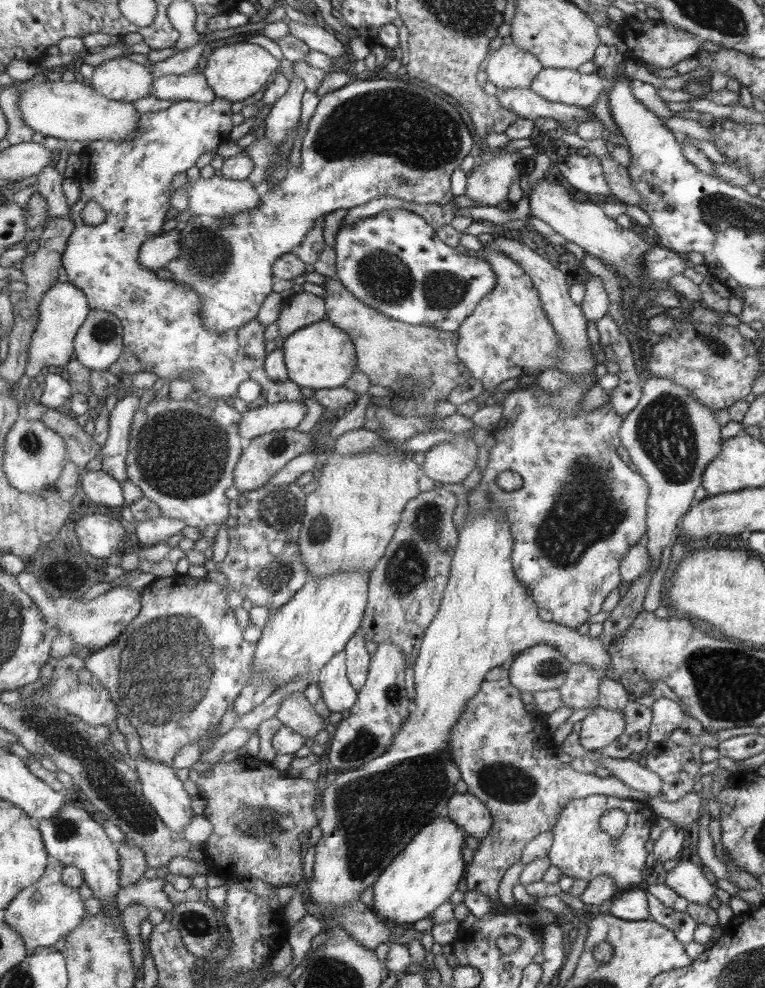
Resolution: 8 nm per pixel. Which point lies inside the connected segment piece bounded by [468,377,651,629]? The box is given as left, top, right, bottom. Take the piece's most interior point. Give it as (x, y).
(580, 510)

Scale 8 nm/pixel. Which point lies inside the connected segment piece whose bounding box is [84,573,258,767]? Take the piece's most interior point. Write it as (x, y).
(184, 654)

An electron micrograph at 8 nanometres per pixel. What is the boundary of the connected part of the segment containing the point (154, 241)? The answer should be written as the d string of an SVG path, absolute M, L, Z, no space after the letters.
M175 228L146 241L141 248L139 258L148 270L157 271L159 268L164 268L166 263L170 262L170 259L181 254L180 231Z

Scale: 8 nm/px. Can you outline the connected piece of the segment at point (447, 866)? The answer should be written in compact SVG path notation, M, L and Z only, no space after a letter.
M450 816L438 817L423 826L403 853L383 870L382 875L372 886L374 893L373 912L384 922L400 928L402 924L413 923L432 916L442 904L448 903L458 888L464 874L462 860L462 834L460 826L452 822Z

